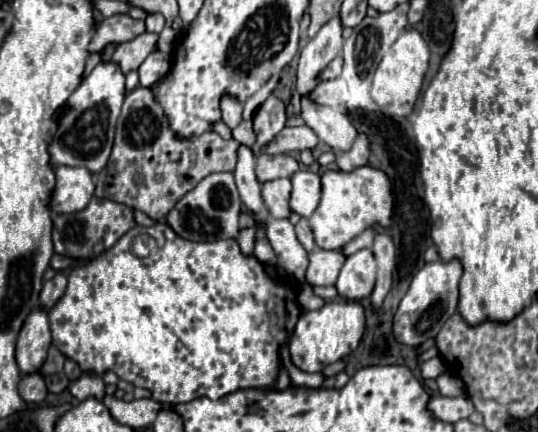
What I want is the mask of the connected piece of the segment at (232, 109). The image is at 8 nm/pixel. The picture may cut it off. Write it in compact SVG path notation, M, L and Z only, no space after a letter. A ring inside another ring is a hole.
M223 96L221 100L221 110L223 110L223 122L233 130L235 126L239 126L239 122L243 120L243 106L239 102L235 102L235 98L231 96Z

